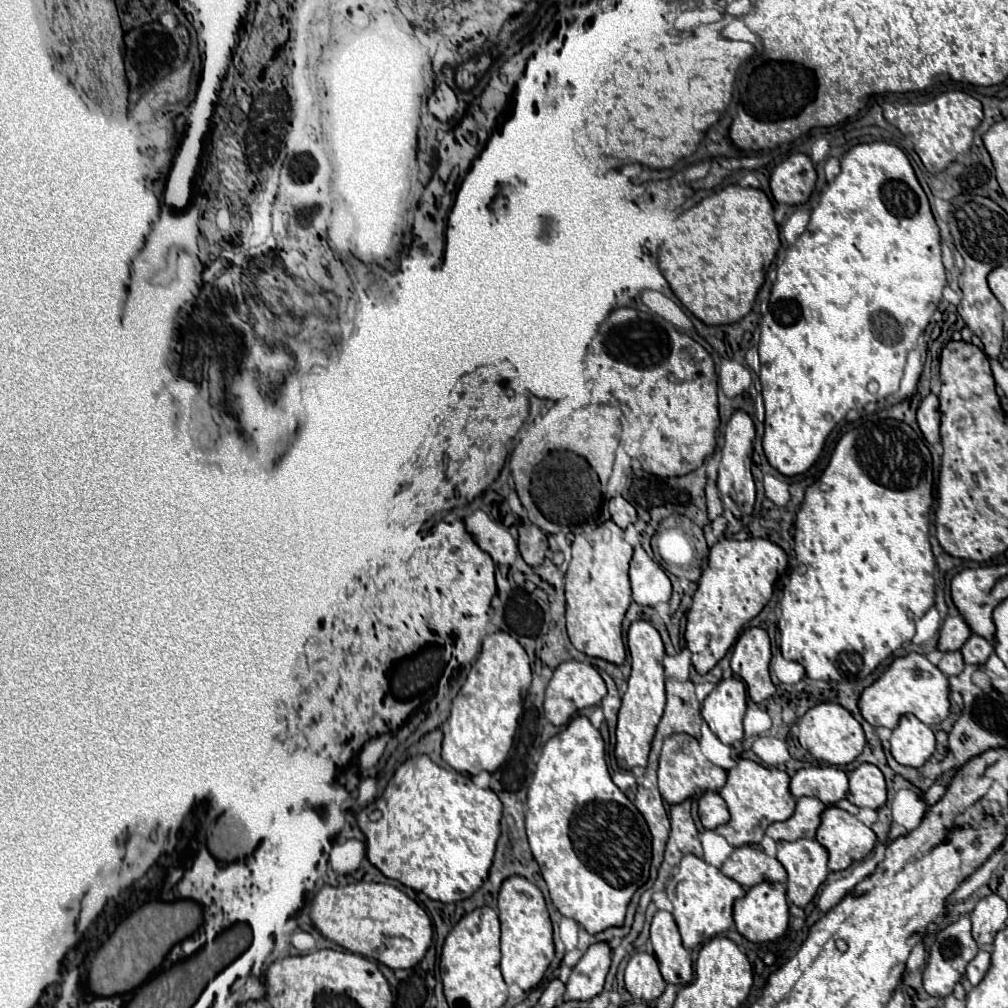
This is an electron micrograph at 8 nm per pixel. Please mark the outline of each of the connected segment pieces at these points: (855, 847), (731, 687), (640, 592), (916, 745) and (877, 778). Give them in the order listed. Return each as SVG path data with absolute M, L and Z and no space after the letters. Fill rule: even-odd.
M829 807L821 815L817 841L829 851L829 869L843 871L875 847L877 835L855 815L839 807Z
M723 679L717 689L713 689L701 709L703 719L713 729L713 733L733 745L743 739L743 715L747 709L747 691L741 679Z
M635 545L635 553L631 559L631 589L633 589L633 601L639 605L655 607L661 601L671 599L671 581L661 569L659 563L655 563L641 545Z
M915 715L901 717L889 743L895 761L907 767L921 767L935 753L935 735L931 727Z
M863 763L849 773L847 799L857 807L879 809L887 801L885 777L873 763Z

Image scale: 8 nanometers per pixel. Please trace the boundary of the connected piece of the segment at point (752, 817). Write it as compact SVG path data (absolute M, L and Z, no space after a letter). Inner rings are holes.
M739 759L737 767L727 771L727 783L719 791L725 799L731 819L729 823L715 829L715 833L723 835L731 847L743 847L751 843L759 843L765 829L773 821L785 821L795 811L795 797L789 791L789 775L775 767L763 767L751 759Z

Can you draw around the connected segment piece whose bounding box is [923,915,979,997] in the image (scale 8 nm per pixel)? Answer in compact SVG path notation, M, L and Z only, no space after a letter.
M961 915L957 921L947 925L943 931L937 933L935 943L929 949L929 961L923 971L923 987L931 997L947 997L953 993L953 987L961 981L961 973L955 969L957 963L967 965L975 955L979 947L971 937L971 921L967 915Z

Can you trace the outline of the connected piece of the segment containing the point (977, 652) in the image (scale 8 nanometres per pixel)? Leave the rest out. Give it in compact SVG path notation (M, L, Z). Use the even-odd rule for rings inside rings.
M971 635L969 641L963 645L961 653L963 653L965 663L983 665L989 659L989 655L993 653L993 645L987 639L979 637L979 635Z

